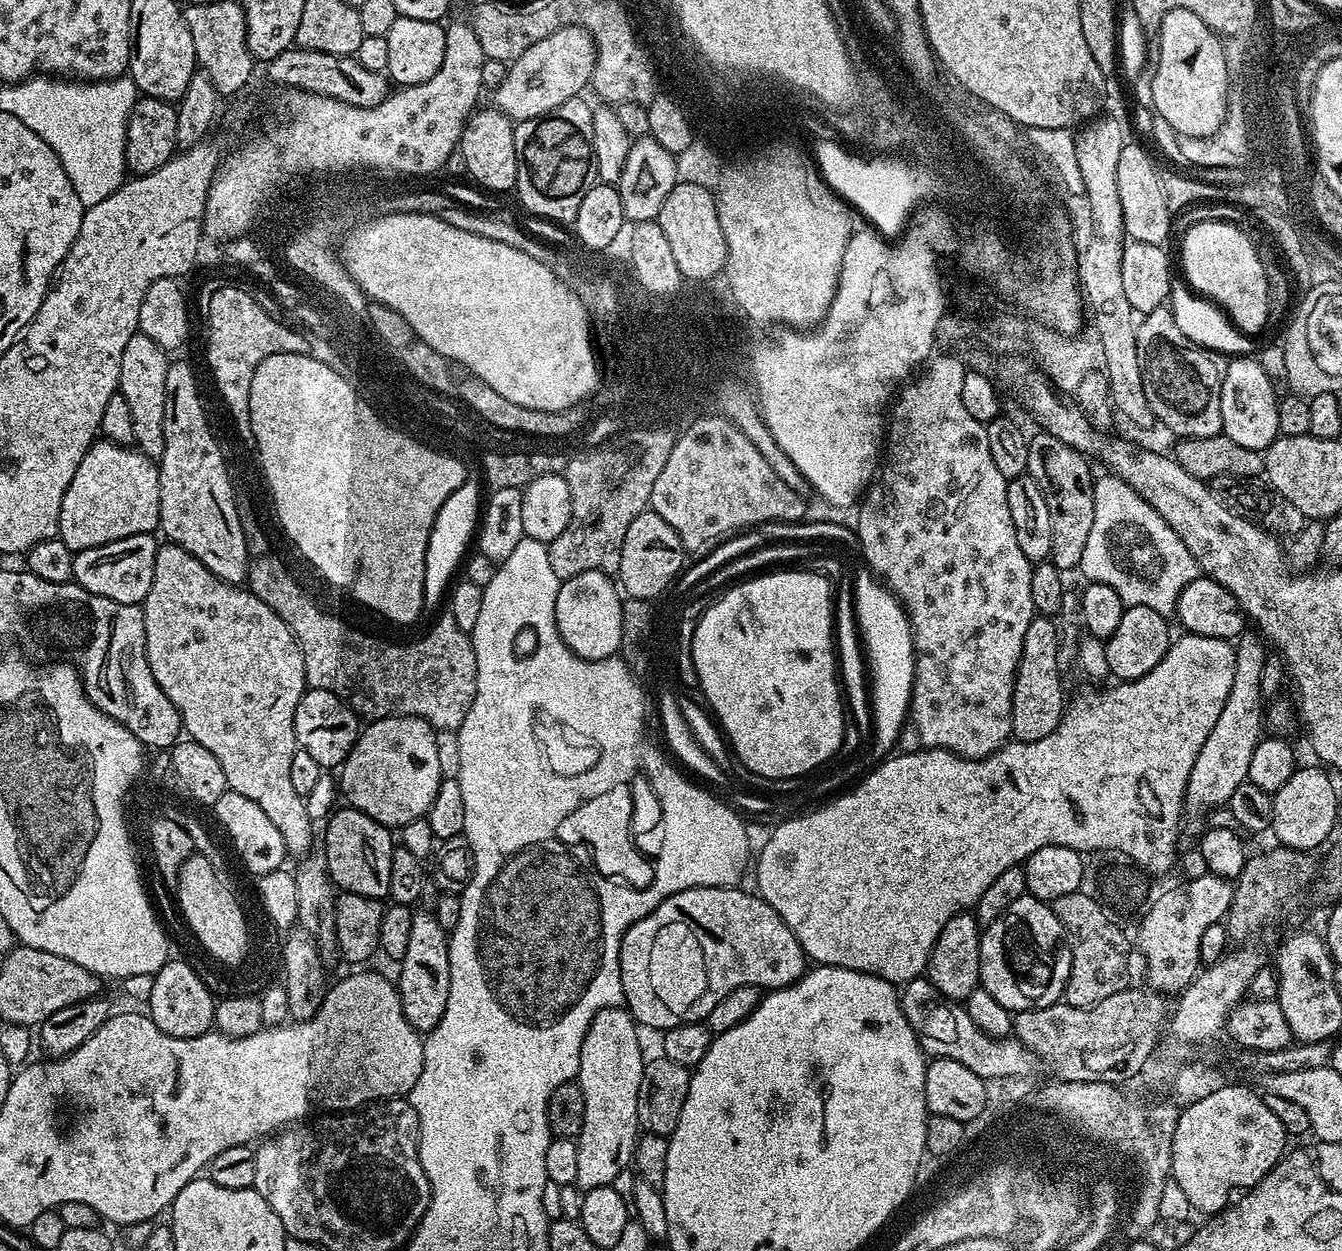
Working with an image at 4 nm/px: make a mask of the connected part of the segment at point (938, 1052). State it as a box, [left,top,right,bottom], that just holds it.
[900,978,1038,1081]

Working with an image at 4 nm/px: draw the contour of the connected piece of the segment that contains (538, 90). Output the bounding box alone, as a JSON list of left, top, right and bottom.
[494,24,596,122]

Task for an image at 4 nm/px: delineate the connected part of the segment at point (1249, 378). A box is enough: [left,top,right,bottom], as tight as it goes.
[1222,354,1280,453]

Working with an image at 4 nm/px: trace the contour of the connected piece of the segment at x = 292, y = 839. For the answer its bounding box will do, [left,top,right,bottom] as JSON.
[142,542,314,857]

